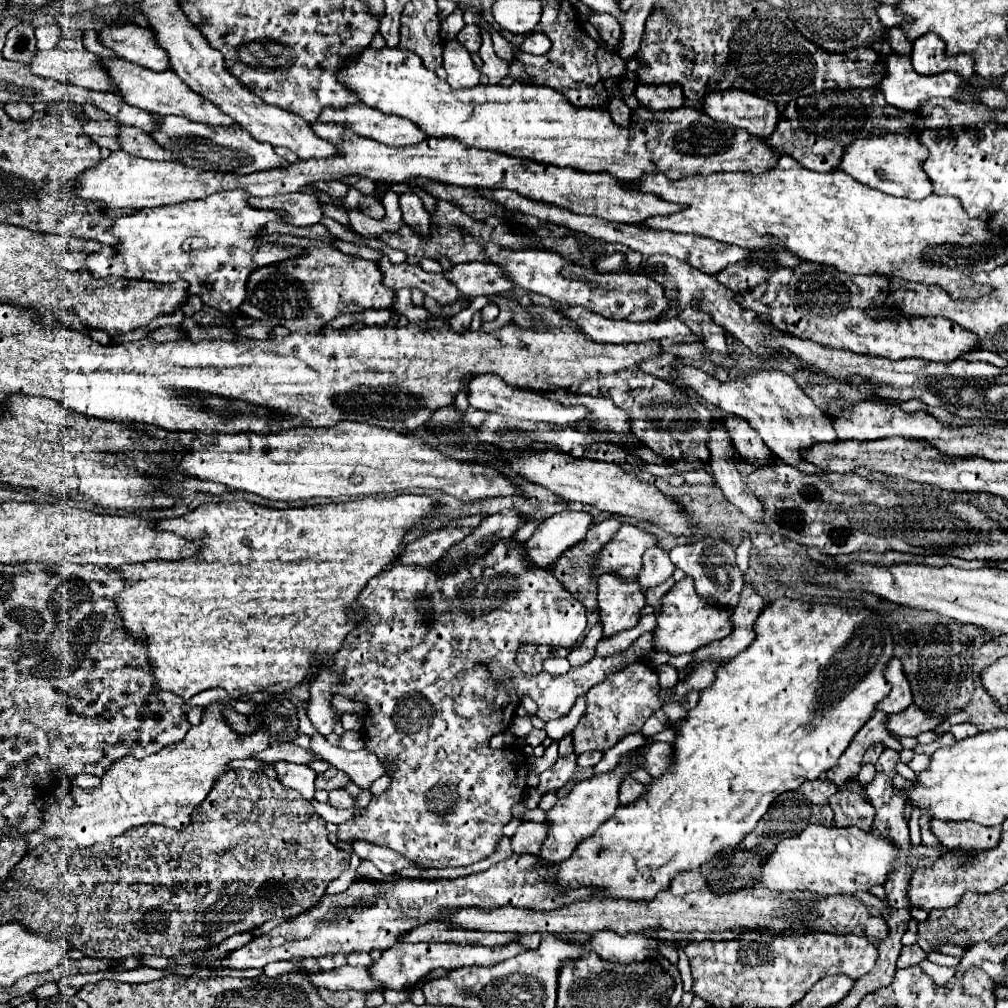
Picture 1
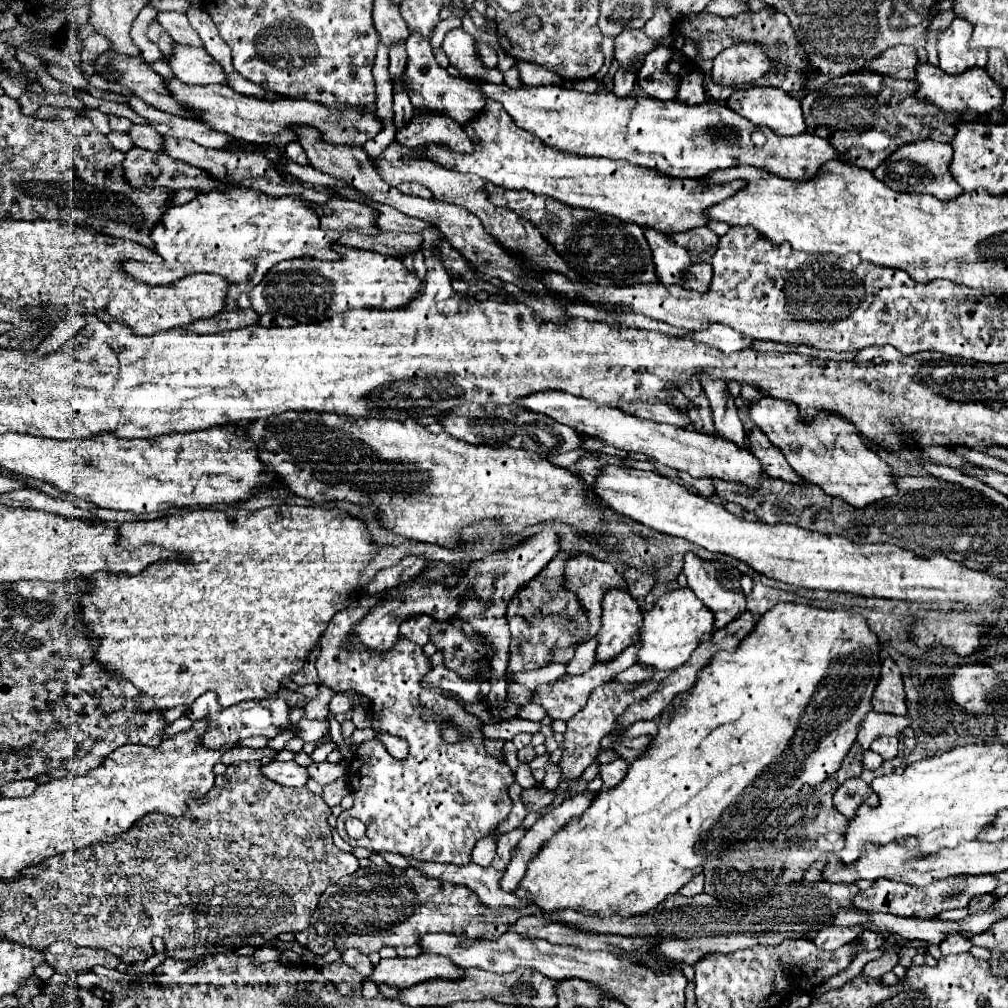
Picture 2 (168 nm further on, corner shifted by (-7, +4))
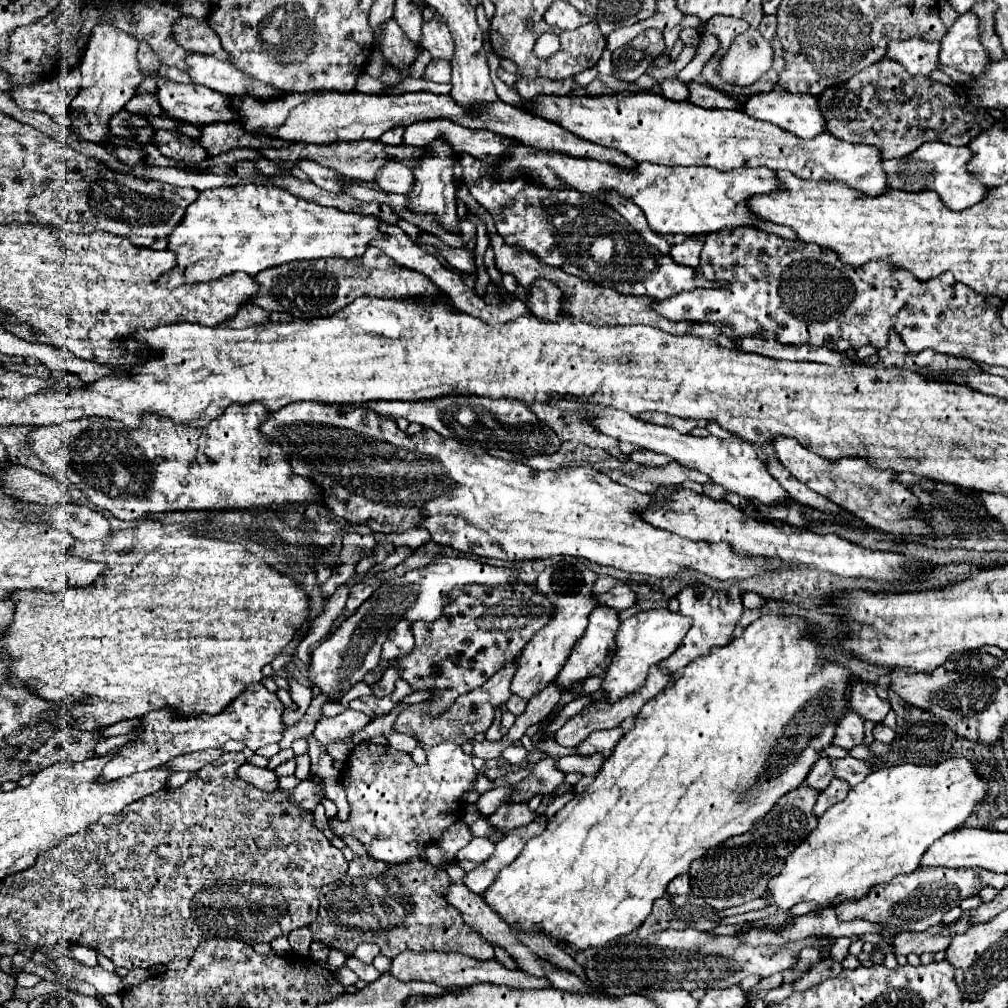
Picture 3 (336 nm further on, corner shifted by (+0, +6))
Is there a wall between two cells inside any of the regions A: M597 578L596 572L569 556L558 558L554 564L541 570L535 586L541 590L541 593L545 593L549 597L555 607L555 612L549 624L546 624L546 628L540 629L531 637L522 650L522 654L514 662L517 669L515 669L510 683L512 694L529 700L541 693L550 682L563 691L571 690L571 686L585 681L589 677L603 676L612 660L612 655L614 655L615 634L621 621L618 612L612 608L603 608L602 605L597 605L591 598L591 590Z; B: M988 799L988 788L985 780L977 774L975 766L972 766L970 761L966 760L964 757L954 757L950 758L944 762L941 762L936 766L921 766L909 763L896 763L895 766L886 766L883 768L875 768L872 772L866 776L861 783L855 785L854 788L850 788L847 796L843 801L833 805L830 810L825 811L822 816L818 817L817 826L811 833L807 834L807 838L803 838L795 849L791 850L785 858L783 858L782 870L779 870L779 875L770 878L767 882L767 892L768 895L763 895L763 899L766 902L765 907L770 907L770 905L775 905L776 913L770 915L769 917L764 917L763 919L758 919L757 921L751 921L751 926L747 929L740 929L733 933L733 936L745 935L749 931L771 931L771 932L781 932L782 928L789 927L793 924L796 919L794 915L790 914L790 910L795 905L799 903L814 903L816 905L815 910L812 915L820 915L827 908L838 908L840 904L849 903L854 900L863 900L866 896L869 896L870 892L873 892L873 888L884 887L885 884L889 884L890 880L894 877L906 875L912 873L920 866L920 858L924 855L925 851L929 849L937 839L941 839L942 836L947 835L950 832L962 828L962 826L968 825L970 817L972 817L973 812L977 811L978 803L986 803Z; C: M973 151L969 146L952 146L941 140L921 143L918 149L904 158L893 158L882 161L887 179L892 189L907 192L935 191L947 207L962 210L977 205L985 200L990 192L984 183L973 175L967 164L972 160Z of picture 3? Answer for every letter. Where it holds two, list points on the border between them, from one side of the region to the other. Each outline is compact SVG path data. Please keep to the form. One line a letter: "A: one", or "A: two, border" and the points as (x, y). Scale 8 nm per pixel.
A: two, border (597, 606), (589, 613), (585, 631), (569, 650), (557, 675), (550, 681)
B: one
C: one

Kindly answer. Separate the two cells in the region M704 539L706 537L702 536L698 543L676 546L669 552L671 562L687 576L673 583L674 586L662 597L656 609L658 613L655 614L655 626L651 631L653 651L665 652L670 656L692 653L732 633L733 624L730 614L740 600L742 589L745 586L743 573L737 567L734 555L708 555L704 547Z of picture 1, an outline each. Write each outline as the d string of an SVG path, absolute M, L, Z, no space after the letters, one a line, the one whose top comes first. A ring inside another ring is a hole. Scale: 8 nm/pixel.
M702 536L698 543L680 545L673 547L669 552L669 557L674 566L681 569L694 582L697 595L705 600L709 600L710 604L718 607L729 608L733 610L740 600L742 589L745 586L743 573L736 565L734 555L708 555L706 547L704 547L704 539Z
M686 576L673 584L656 609L658 613L655 614L655 626L651 631L653 651L665 652L670 656L692 653L732 633L733 624L729 608L718 607L710 604L709 600L700 598L691 577Z

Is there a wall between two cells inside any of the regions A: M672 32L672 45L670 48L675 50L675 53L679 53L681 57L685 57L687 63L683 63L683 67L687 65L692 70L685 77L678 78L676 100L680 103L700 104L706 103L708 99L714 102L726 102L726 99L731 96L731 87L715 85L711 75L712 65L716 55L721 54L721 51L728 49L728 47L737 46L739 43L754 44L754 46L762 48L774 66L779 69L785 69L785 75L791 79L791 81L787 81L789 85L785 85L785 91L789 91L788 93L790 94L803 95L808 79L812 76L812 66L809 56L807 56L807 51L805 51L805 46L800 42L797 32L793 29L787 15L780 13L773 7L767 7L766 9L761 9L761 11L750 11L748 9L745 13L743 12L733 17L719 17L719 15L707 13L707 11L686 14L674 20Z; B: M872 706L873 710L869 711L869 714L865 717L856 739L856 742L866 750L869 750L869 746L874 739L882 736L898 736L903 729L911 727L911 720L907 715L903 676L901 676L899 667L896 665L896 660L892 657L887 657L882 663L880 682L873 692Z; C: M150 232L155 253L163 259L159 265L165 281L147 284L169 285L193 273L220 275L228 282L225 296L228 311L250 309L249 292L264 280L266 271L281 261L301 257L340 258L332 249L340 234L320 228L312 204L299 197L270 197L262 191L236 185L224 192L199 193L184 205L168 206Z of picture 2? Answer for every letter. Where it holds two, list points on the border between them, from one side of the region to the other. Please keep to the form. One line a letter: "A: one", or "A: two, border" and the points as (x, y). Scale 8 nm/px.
A: two, border (692, 70), (698, 69), (701, 72), (702, 85), (705, 94), (709, 98)
B: two, border (873, 710), (890, 712), (906, 714)
C: one

